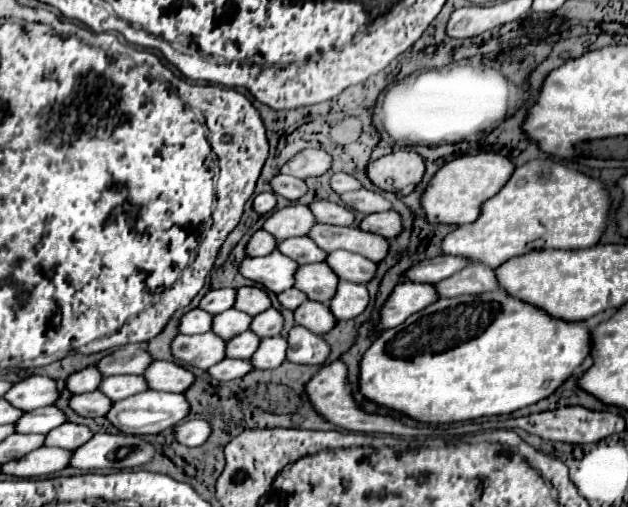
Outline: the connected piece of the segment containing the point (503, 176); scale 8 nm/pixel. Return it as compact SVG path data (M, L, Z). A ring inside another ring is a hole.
M499 153L463 155L445 163L421 197L427 219L431 223L449 223L449 225L475 223L477 215L481 215L481 203L497 195L497 191L501 191L503 183L509 181L509 175L513 175L513 171L515 163Z

